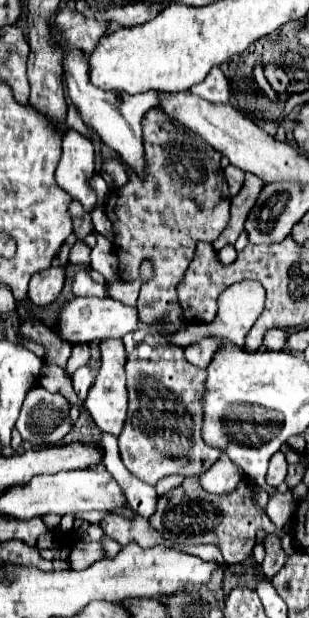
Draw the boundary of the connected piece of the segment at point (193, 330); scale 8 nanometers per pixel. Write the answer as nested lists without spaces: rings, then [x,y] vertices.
[[[239,281],[239,283],[233,283],[229,289],[225,289],[217,300],[218,313],[215,317],[215,321],[211,323],[205,323],[205,325],[195,325],[195,323],[187,323],[183,325],[183,331],[175,331],[175,335],[167,335],[167,341],[171,343],[177,343],[177,347],[187,347],[189,343],[197,343],[201,339],[207,339],[207,337],[225,337],[225,339],[231,339],[235,345],[243,347],[245,343],[245,335],[249,333],[249,329],[253,327],[253,323],[257,321],[257,317],[261,315],[263,311],[263,305],[265,305],[265,291],[263,291],[263,285],[261,283],[255,283],[255,281]]]

